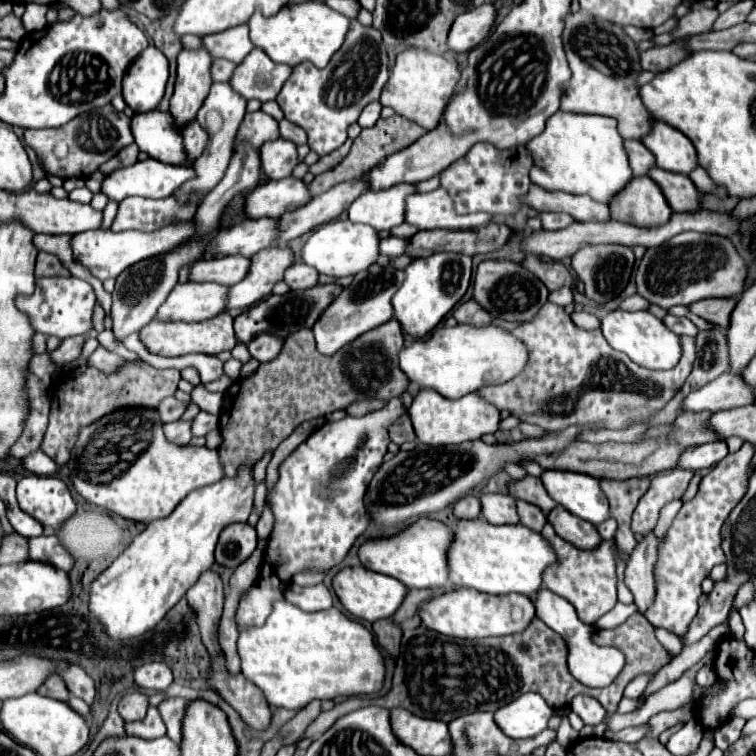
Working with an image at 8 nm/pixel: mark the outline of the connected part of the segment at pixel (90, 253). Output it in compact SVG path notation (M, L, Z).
M192 221L180 223L178 227L168 225L168 227L162 227L160 231L154 231L154 233L142 233L142 231L114 233L110 229L100 229L100 231L96 229L96 231L84 231L80 235L74 235L70 241L70 247L72 247L72 255L74 255L76 263L84 265L100 281L106 281L110 277L118 277L126 267L130 267L142 259L162 255L162 253L176 249L178 245L182 245L186 239L192 237L192 231L194 231Z

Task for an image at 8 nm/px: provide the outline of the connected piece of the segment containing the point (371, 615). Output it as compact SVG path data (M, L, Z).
M344 567L334 577L332 585L334 585L334 591L336 591L340 603L344 605L344 609L350 615L354 615L358 619L366 619L370 623L374 623L378 619L390 619L398 611L398 607L402 605L402 601L406 599L406 593L408 593L408 587L402 585L398 579L368 571L364 567Z

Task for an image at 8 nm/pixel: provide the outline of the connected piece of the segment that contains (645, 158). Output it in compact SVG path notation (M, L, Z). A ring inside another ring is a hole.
M624 141L624 147L628 151L628 159L630 159L634 177L644 177L648 175L652 167L656 167L656 159L652 151L648 151L642 141Z

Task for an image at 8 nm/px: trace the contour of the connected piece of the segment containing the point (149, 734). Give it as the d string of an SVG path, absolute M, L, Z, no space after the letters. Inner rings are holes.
M150 707L148 715L142 721L126 723L126 733L142 737L142 739L156 739L166 735L166 727L164 727L164 721L160 719L158 707Z

